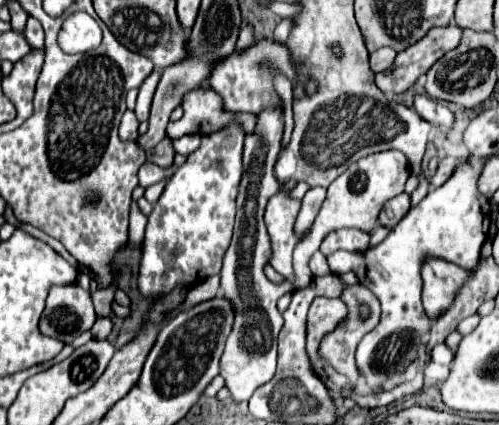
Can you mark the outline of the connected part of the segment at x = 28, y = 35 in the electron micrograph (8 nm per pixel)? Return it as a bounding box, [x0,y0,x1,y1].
[24,18,44,48]

